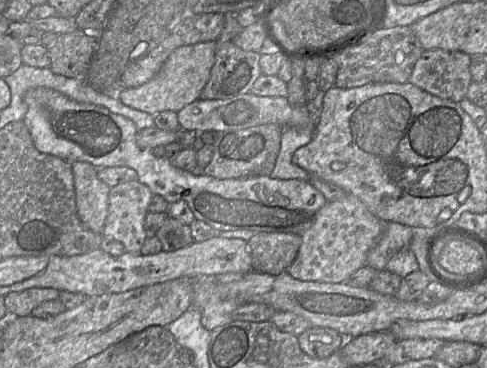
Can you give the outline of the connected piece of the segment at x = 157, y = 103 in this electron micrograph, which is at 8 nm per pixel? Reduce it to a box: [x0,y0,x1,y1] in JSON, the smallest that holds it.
[117,41,217,115]

